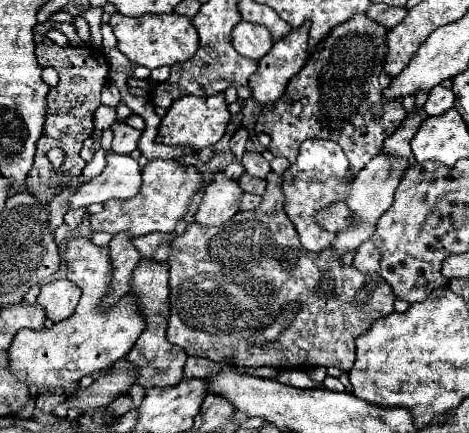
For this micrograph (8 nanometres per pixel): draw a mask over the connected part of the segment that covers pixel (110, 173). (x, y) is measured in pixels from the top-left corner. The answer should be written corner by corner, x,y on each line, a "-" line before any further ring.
103,131
103,147
107,151
107,165
103,171
83,183
75,195
69,199
69,207
89,207
91,203
107,203
109,199
129,199
139,193
141,187
141,167
131,155
119,155
111,149
113,133

